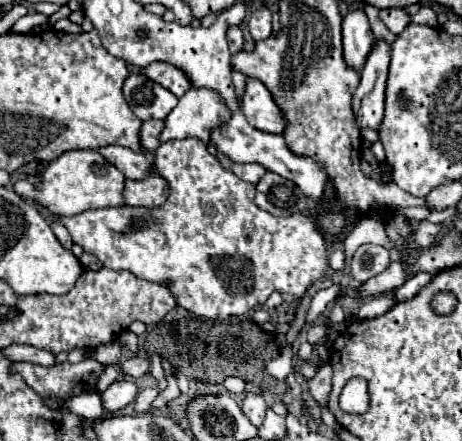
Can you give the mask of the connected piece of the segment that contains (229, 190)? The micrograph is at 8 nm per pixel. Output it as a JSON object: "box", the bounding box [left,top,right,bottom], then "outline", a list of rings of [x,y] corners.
{"box":[54,138,326,318],"outline":[[[186,138],[186,140],[170,140],[170,142],[164,142],[160,144],[160,148],[156,150],[156,170],[158,174],[164,174],[164,180],[168,182],[170,186],[170,194],[168,194],[168,200],[156,208],[156,210],[148,210],[148,208],[130,208],[130,206],[118,206],[118,208],[100,208],[100,210],[90,210],[90,212],[82,212],[82,214],[76,214],[76,216],[54,216],[56,222],[60,222],[72,236],[72,242],[82,246],[84,252],[90,252],[94,254],[106,268],[110,270],[128,270],[132,272],[134,276],[138,278],[144,278],[144,280],[150,280],[150,282],[156,282],[156,284],[170,284],[166,286],[172,296],[176,298],[178,306],[186,308],[188,312],[196,314],[196,316],[204,316],[204,318],[230,318],[230,316],[244,316],[248,310],[256,308],[256,306],[262,306],[266,304],[268,296],[272,292],[280,292],[284,296],[284,302],[294,302],[296,298],[302,298],[304,292],[322,276],[322,272],[326,270],[326,242],[324,242],[324,234],[318,232],[316,228],[316,222],[312,218],[308,218],[306,214],[292,214],[288,218],[276,218],[264,210],[260,210],[256,204],[254,204],[254,186],[250,182],[244,182],[240,180],[234,172],[226,170],[216,156],[212,156],[206,148],[206,144],[198,138]]]}

